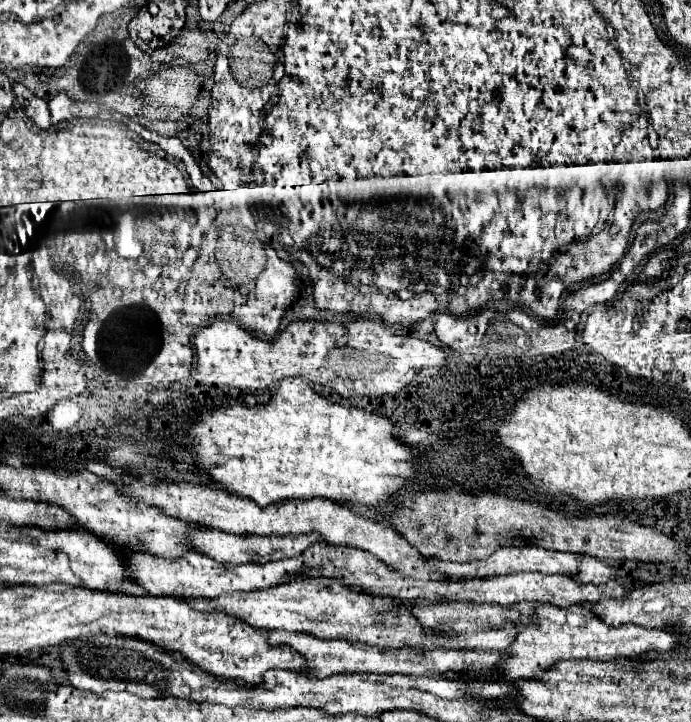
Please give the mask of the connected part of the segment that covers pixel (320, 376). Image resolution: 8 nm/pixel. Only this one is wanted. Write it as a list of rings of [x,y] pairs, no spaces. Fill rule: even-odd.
[[[355,319],[350,324],[346,320],[292,322],[270,340],[256,338],[232,322],[214,322],[196,334],[196,352],[198,364],[194,378],[204,386],[230,386],[252,392],[270,390],[282,378],[298,376],[300,370],[308,382],[332,386],[344,398],[400,394],[416,382],[420,370],[446,366],[450,358],[428,340],[392,334],[371,319]]]

